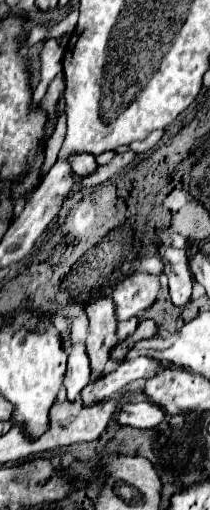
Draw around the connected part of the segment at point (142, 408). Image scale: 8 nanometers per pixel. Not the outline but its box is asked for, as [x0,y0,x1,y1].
[115,403,165,429]

